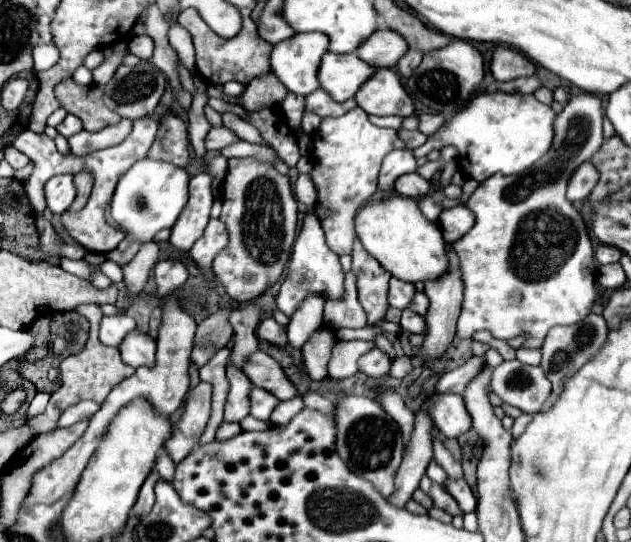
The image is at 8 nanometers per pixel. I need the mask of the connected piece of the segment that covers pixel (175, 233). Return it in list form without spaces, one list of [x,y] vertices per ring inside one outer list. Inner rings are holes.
[[[196,174],[190,178],[190,200],[182,210],[180,218],[172,226],[170,244],[178,250],[190,250],[192,244],[204,234],[204,228],[210,220],[212,206],[212,178],[208,174]]]

